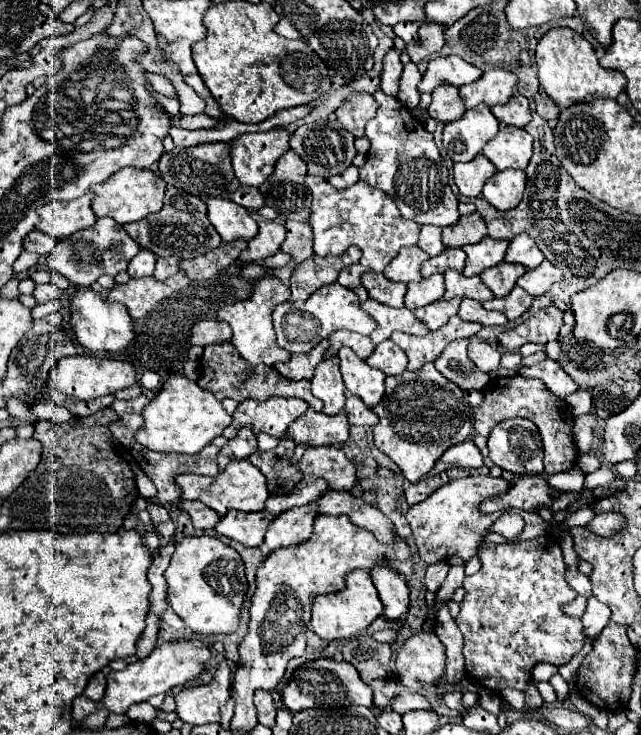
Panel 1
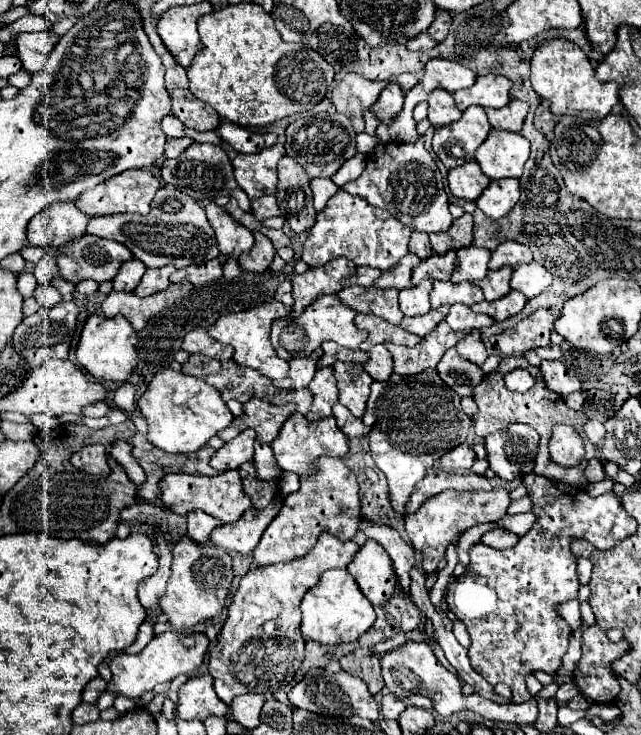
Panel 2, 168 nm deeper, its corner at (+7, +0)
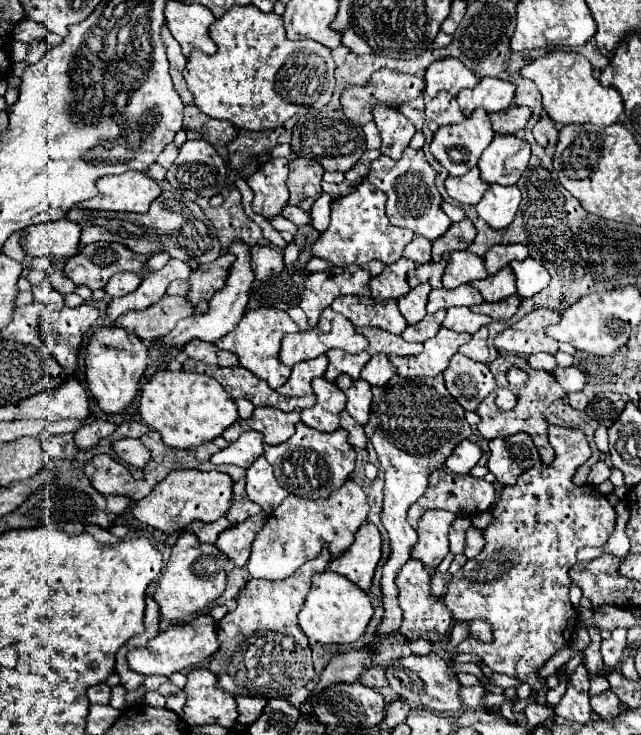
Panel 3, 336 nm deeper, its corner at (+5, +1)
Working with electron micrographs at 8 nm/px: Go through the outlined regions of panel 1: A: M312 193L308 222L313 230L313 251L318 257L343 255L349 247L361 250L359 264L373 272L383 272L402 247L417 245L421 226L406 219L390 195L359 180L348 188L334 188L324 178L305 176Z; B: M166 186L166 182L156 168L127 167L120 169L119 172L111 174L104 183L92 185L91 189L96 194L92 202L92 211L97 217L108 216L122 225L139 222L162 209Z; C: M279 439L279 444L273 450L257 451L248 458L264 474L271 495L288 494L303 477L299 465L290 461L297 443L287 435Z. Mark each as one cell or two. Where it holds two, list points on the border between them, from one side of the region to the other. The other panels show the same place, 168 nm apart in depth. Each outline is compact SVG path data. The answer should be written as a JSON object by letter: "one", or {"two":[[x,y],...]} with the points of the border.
{"A":"one","B":"one","C":"one"}

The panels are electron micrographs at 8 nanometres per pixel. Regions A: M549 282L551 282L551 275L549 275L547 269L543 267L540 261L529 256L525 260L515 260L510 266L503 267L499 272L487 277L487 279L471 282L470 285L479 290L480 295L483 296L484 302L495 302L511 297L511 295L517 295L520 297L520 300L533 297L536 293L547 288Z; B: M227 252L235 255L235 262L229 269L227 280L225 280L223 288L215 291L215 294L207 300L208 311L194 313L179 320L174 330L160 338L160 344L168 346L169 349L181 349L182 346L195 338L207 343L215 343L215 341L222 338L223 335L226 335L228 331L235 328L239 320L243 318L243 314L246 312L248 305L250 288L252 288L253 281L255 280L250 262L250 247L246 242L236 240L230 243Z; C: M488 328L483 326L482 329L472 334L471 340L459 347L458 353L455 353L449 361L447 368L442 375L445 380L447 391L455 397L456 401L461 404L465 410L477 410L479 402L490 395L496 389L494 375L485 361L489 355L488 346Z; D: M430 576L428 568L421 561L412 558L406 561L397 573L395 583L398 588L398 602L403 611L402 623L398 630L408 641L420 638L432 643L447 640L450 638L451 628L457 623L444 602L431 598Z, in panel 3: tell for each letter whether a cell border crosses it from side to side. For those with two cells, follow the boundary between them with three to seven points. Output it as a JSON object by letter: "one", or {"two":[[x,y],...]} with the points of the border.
{"A":{"two":[[510,265],[515,278],[516,294]]},"B":"one","C":{"two":[[458,353],[461,352],[468,358],[484,363]]},"D":"one"}

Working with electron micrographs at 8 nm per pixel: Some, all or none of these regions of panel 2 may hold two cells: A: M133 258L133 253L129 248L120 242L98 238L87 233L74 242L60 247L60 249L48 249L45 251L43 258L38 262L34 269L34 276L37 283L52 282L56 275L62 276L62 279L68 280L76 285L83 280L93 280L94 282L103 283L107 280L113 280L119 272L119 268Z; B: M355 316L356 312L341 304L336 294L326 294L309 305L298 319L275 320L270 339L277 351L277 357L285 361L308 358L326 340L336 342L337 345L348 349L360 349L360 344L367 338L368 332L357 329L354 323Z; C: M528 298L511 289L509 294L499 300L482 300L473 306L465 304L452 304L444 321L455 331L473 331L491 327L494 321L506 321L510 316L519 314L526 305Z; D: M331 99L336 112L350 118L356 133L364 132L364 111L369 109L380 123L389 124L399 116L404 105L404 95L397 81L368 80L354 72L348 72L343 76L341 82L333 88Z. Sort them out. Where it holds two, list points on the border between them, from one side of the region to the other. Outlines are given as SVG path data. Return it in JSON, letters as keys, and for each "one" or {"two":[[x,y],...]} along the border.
{"A":{"two":[[59,250],[55,259],[58,274]]},"B":"one","C":{"two":[[470,309],[475,312],[485,313],[493,321]]},"D":{"two":[[391,82],[378,95],[367,108]]}}

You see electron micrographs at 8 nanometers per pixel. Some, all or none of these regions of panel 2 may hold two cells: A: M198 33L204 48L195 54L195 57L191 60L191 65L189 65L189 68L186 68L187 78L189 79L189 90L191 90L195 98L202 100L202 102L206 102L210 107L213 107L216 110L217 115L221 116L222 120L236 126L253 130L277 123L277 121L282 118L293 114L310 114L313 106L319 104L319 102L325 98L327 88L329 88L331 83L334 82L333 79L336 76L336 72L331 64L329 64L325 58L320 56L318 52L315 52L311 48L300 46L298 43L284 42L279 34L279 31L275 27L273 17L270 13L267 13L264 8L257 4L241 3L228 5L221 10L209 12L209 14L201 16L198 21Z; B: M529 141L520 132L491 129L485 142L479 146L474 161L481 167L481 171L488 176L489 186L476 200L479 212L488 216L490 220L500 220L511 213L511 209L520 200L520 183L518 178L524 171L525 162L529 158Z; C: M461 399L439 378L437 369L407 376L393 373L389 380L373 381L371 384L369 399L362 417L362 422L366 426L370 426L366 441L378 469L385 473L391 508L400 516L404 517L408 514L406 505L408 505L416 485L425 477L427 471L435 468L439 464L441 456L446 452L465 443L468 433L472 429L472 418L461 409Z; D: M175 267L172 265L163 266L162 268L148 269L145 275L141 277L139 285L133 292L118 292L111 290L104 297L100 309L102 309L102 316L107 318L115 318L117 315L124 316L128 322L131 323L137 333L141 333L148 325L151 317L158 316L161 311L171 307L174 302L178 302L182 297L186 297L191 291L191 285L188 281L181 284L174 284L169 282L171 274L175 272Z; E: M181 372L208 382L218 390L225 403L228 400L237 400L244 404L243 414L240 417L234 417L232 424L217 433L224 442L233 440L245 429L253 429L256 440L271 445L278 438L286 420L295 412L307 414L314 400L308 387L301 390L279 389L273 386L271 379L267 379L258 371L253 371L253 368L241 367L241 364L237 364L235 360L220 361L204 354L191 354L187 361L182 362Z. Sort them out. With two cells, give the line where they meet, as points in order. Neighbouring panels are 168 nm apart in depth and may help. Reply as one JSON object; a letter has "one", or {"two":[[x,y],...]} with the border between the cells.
{"A":"one","B":{"two":[[517,179],[514,177],[503,177],[489,181]]},"C":"one","D":{"two":[[171,284],[151,295],[138,296],[132,293]]},"E":{"two":[[245,404],[254,396],[275,405],[291,402],[295,405],[297,411]]}}

